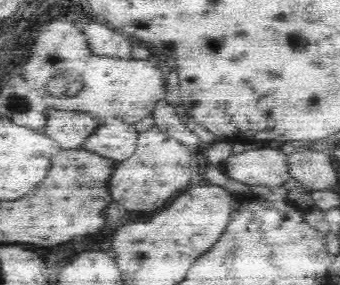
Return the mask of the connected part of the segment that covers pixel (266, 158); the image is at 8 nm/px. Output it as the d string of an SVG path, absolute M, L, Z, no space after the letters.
M273 146L232 153L220 167L228 178L249 186L280 186L290 177L286 155Z

